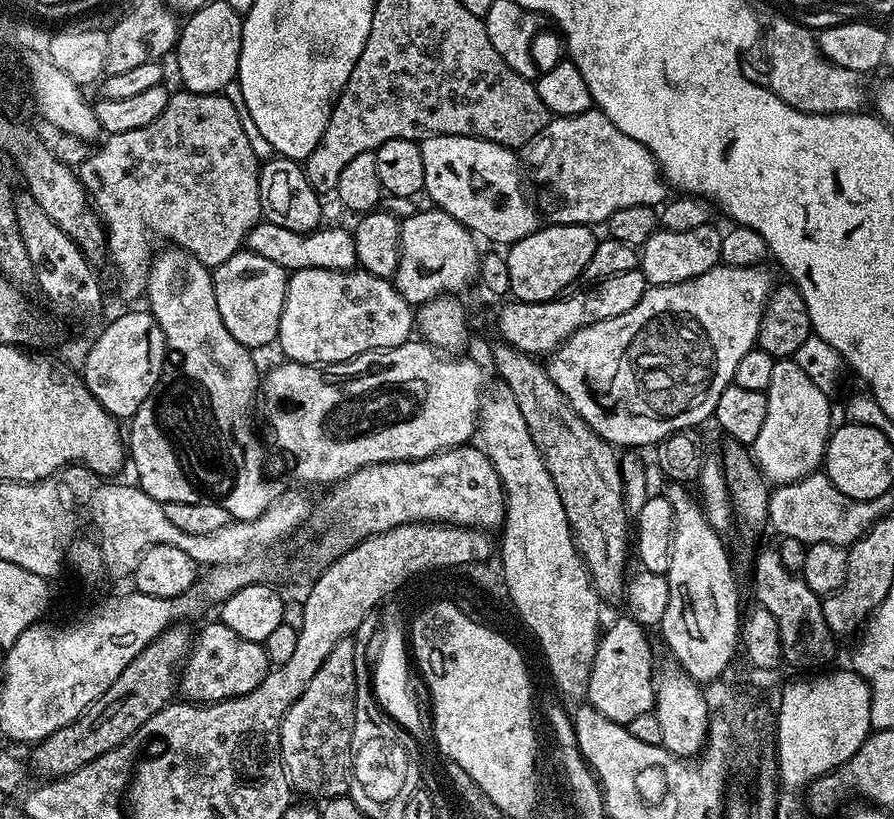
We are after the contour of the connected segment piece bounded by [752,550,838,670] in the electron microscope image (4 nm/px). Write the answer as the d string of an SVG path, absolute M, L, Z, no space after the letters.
M779 551L760 552L756 556L756 565L752 568L752 592L756 595L755 603L759 607L770 610L774 614L774 622L778 622L778 638L782 638L783 663L793 664L796 668L814 668L810 670L820 670L832 660L832 655L836 652L837 637L826 626L826 614L824 613L824 601L810 586L806 586L803 576L797 574L793 569L784 565Z

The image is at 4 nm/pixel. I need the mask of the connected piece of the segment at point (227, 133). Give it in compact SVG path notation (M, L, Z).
M187 90L173 91L166 102L166 110L150 122L150 126L141 126L139 130L126 130L126 134L114 134L105 139L105 144L100 149L93 151L82 162L78 169L81 184L88 194L89 201L96 213L100 217L106 229L106 256L112 259L112 264L116 267L116 276L120 279L120 292L128 300L136 300L145 295L148 286L148 270L152 267L154 247L152 248L152 235L161 236L168 240L175 247L184 248L190 255L197 256L202 263L207 264L209 269L217 268L226 258L230 258L235 252L241 251L242 242L247 241L250 230L255 224L261 223L262 213L260 211L260 165L254 150L250 150L249 139L246 132L238 120L238 113L234 106L227 101L222 94L215 96L203 96L194 94Z

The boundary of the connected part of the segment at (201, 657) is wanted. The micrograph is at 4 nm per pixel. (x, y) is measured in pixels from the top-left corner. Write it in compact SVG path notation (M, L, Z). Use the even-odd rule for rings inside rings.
M219 622L208 624L199 633L195 633L191 649L178 672L178 688L182 693L185 692L189 701L202 704L215 704L218 700L233 700L242 694L250 694L250 690L254 690L254 686L258 686L262 682L262 678L266 678L266 674L270 670L268 655L264 649L263 643L258 640L247 640L238 634L234 634L234 630L230 630L230 626Z

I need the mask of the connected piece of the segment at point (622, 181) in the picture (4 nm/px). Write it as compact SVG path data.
M595 106L582 114L549 119L543 130L524 145L522 160L532 167L537 182L556 203L550 216L553 224L603 225L622 206L660 206L670 196L660 164L650 150L630 134L622 134Z

